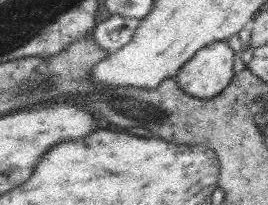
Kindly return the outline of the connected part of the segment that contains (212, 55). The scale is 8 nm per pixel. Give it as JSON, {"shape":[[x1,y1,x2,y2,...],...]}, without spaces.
{"shape":[[227,41,210,43,196,52,174,79,190,96,212,98,230,84,235,57]]}

